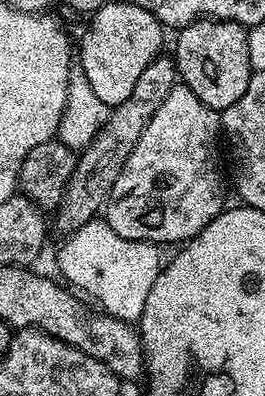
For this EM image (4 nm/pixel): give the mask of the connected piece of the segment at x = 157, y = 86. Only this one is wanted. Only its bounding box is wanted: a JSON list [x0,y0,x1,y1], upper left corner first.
[53,56,177,236]

